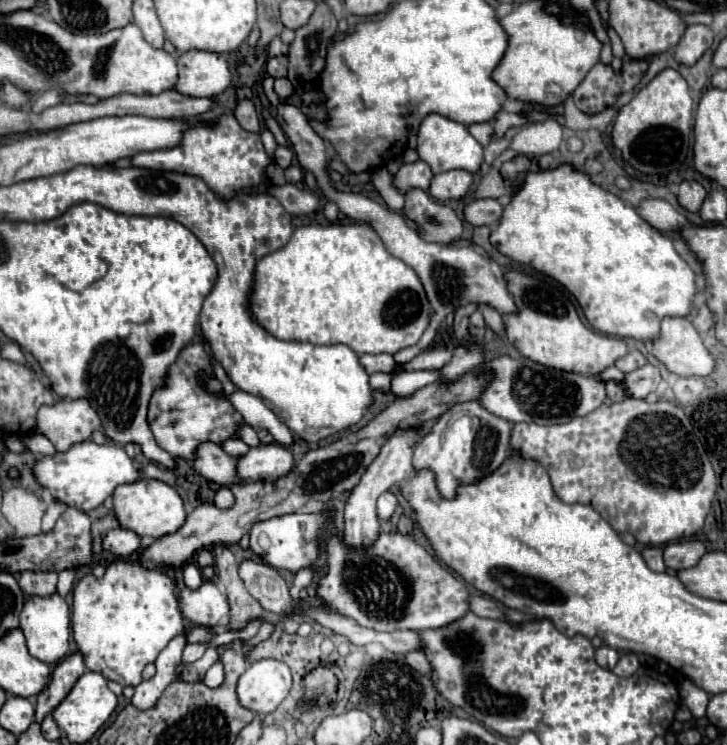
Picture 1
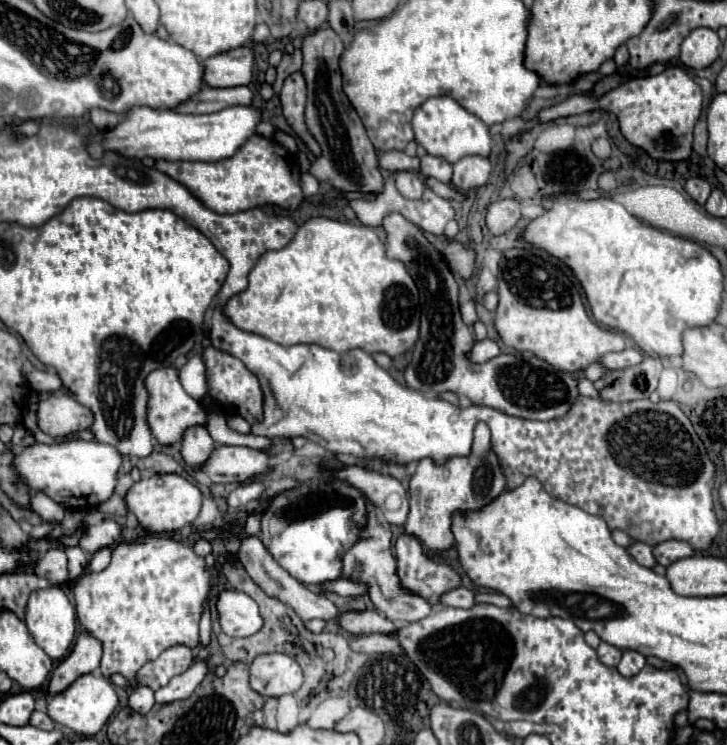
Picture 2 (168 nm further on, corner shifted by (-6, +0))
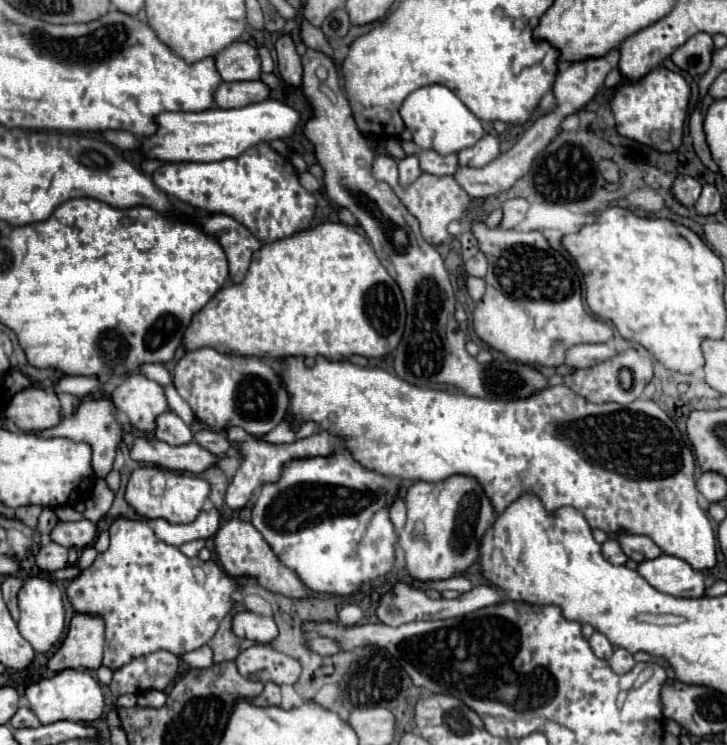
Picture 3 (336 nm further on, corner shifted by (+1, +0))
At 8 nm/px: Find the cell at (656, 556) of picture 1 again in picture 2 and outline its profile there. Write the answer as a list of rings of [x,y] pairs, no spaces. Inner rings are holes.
[[[633,542],[629,548],[631,556],[635,556],[635,560],[647,568],[653,568],[657,564],[655,556],[653,556],[653,548],[649,544],[643,544],[643,542]]]

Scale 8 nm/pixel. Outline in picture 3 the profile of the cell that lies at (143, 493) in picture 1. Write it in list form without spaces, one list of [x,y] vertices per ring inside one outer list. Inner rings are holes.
[[[142,466],[138,470],[132,472],[130,482],[126,486],[126,500],[130,506],[134,506],[134,510],[140,516],[146,518],[164,518],[164,520],[172,520],[172,524],[186,524],[186,522],[194,522],[196,516],[200,514],[206,498],[210,496],[210,484],[198,476],[192,474],[182,474],[182,472],[164,472],[166,478],[166,486],[162,490],[162,494],[154,494],[150,480],[158,474],[156,466]]]

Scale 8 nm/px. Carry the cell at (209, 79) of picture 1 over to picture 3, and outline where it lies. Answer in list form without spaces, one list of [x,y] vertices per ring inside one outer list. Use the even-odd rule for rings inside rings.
[[[232,42],[228,48],[216,54],[216,68],[224,82],[240,82],[240,80],[258,80],[260,56],[254,46],[248,42]]]

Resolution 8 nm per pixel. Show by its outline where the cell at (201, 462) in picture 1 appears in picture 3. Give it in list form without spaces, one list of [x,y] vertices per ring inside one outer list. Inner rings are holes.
[[[166,410],[164,414],[160,414],[156,418],[154,436],[158,440],[162,440],[162,442],[172,444],[172,446],[180,446],[180,444],[192,442],[192,430],[172,410]]]

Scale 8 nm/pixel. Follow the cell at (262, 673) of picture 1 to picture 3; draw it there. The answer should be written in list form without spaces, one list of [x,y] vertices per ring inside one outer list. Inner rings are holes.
[[[254,644],[242,650],[234,662],[242,676],[262,682],[294,684],[302,672],[296,658],[274,650],[270,644]]]

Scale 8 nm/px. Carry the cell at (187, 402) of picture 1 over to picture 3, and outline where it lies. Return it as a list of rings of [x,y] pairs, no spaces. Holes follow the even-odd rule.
[[[132,374],[120,382],[110,392],[110,400],[116,410],[124,412],[130,418],[130,424],[142,432],[152,432],[156,416],[168,410],[162,386],[142,374]]]

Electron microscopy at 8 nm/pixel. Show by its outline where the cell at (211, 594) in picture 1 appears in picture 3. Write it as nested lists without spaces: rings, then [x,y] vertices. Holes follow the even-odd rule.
[[[238,612],[234,616],[232,630],[240,638],[248,638],[252,642],[268,644],[278,636],[278,626],[272,618],[264,618],[254,612]]]

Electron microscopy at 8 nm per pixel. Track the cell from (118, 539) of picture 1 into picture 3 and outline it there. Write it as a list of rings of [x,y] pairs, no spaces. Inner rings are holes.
[[[78,520],[78,522],[58,522],[50,538],[60,546],[74,546],[74,548],[86,548],[96,540],[96,524],[90,520]]]

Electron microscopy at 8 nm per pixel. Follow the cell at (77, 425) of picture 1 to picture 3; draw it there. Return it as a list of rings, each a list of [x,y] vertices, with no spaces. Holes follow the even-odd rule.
[[[30,386],[12,396],[4,408],[4,418],[18,430],[40,432],[56,426],[62,420],[60,400],[54,392]]]

